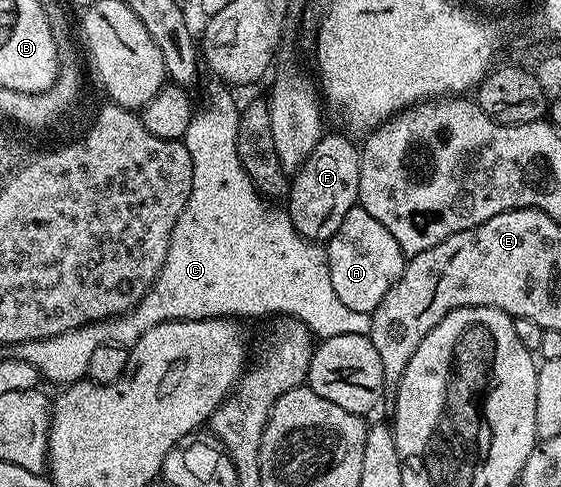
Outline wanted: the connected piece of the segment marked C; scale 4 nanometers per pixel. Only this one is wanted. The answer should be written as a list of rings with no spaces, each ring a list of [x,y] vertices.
[[[210,106],[207,110],[199,109],[188,124],[184,141],[192,156],[192,192],[188,196],[188,204],[184,204],[184,212],[180,212],[180,220],[176,220],[176,228],[172,228],[168,256],[149,292],[138,299],[132,310],[116,318],[95,322],[92,326],[81,326],[54,338],[41,338],[21,347],[21,357],[33,362],[45,381],[47,378],[50,382],[59,382],[57,385],[62,388],[72,382],[83,381],[87,377],[88,360],[92,360],[92,352],[96,352],[96,348],[112,345],[129,348],[140,336],[144,336],[144,332],[148,332],[148,328],[161,322],[242,316],[238,314],[258,318],[261,314],[274,314],[303,322],[319,339],[369,334],[370,315],[352,312],[352,308],[347,308],[340,296],[336,296],[325,249],[319,243],[309,242],[300,236],[285,209],[269,210],[267,199],[259,194],[249,179],[237,154],[239,113],[238,106]]]

